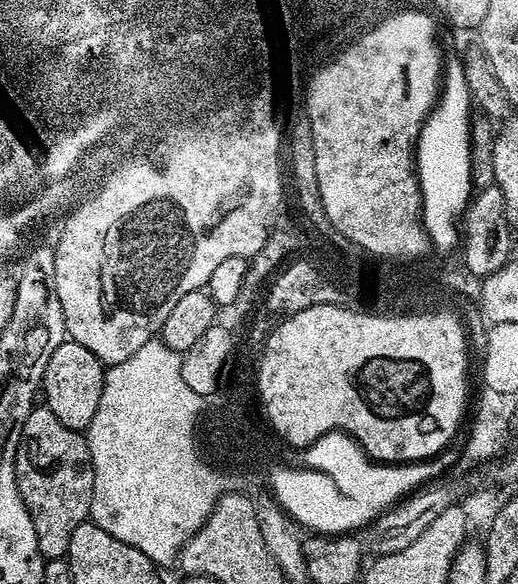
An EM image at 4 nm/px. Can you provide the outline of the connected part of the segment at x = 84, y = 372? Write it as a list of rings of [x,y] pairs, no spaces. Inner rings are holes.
[[[66,339],[50,355],[50,363],[46,363],[42,382],[42,401],[66,427],[77,431],[87,430],[94,419],[94,411],[98,411],[98,399],[102,399],[102,387],[106,369],[82,343]]]

